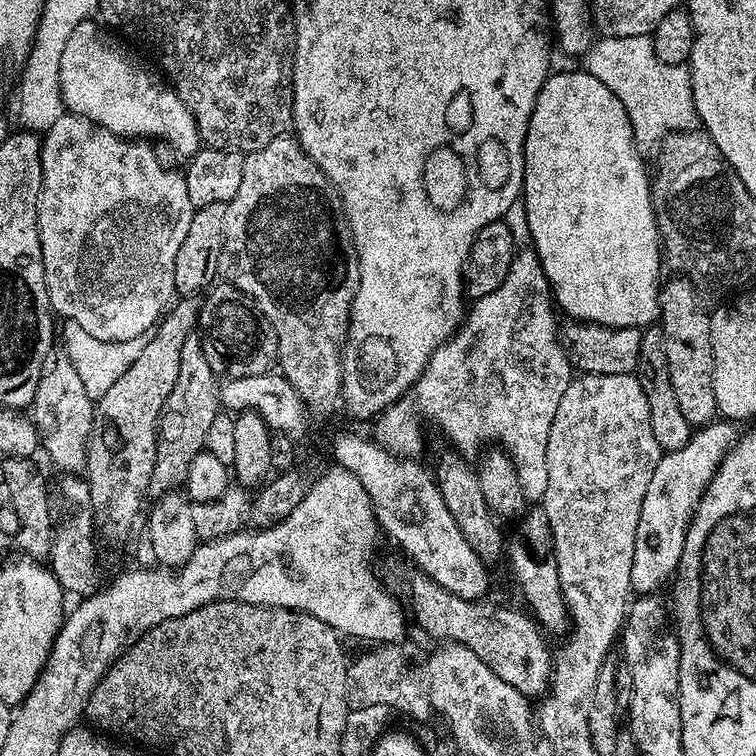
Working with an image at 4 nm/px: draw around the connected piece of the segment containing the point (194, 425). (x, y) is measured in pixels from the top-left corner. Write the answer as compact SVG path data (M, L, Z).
M199 335L186 338L182 345L182 358L178 366L178 382L170 390L170 398L162 406L160 421L156 427L156 457L151 491L163 494L179 489L185 483L195 456L205 451L209 427L221 411L218 376L212 372L203 353L203 342Z

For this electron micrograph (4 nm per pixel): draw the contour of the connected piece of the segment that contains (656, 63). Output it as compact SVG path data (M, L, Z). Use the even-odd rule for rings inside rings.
M651 36L597 39L584 53L582 63L583 71L594 74L594 78L626 106L634 138L641 149L659 145L665 136L691 129L697 123L691 71L683 64L662 62L658 54L654 54ZM612 64L616 64L616 68L612 68Z

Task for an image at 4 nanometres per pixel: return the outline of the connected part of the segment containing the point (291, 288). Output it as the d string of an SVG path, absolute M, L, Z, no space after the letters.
M285 134L274 138L274 142L270 142L266 146L262 146L262 150L257 152L249 152L244 156L244 169L242 170L242 183L238 186L238 194L234 194L234 198L227 203L228 209L226 210L226 230L224 231L224 241L222 242L222 254L218 258L218 262L215 266L215 271L220 274L219 279L221 281L232 284L233 287L241 293L241 295L247 298L254 305L257 312L263 317L265 321L273 328L274 334L277 336L277 358L278 358L278 371L281 376L287 378L290 382L290 386L294 386L294 390L298 390L298 398L302 398L305 410L308 411L309 417L313 421L316 420L328 420L336 412L336 407L339 409L342 404L342 397L340 394L340 387L342 386L342 362L341 356L344 355L344 340L348 337L348 323L350 322L350 310L352 309L352 303L354 302L354 294L358 290L358 282L360 281L360 275L358 274L358 258L356 257L356 247L352 241L352 231L348 225L348 219L344 213L344 204L340 200L340 195L337 194L335 186L329 182L324 176L323 170L316 165L312 159L306 154L306 150L301 146L299 140L293 138L291 135Z

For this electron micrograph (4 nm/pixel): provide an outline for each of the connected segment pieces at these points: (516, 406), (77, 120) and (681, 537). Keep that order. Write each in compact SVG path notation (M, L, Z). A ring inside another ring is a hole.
M535 250L527 251L517 251L515 258L512 260L510 270L506 274L502 286L498 286L498 290L493 290L492 293L486 294L486 298L478 298L471 301L460 327L456 329L456 333L442 346L438 346L438 350L434 352L430 362L424 368L424 373L417 378L414 385L416 396L405 394L399 400L395 400L389 408L384 409L379 416L375 417L373 424L376 425L373 426L370 436L372 440L392 456L416 458L419 457L419 452L424 448L424 420L429 420L430 423L437 424L444 431L445 438L449 440L448 444L465 458L472 458L472 455L475 457L485 446L491 444L499 446L507 452L516 467L518 482L522 486L522 494L525 501L532 502L532 500L536 500L536 502L540 502L543 501L546 494L546 482L548 481L548 475L546 474L546 442L550 438L550 425L554 422L554 413L558 410L558 402L562 402L562 394L566 394L566 386L570 386L570 382L574 378L574 369L572 363L568 360L568 355L560 347L558 319L556 320L558 312L554 307L552 287L548 285L548 279L542 270L542 262L538 258L538 254Z
M66 114L54 122L48 131L43 133L40 141L42 158L42 182L38 198L38 234L42 246L42 266L46 274L46 294L52 303L53 313L64 320L150 320L154 324L164 315L173 303L174 260L178 249L186 238L186 229L190 227L190 218L194 211L190 202L190 193L186 191L184 172L176 168L162 166L155 157L151 143L141 142L136 138L116 136L110 130L98 126L81 116Z
M717 418L703 428L695 429L682 450L661 455L654 478L650 478L646 498L642 498L642 514L638 514L638 534L634 534L634 566L630 566L633 593L659 593L659 588L664 583L665 587L675 577L694 510L724 455L736 444L736 428L735 423Z

